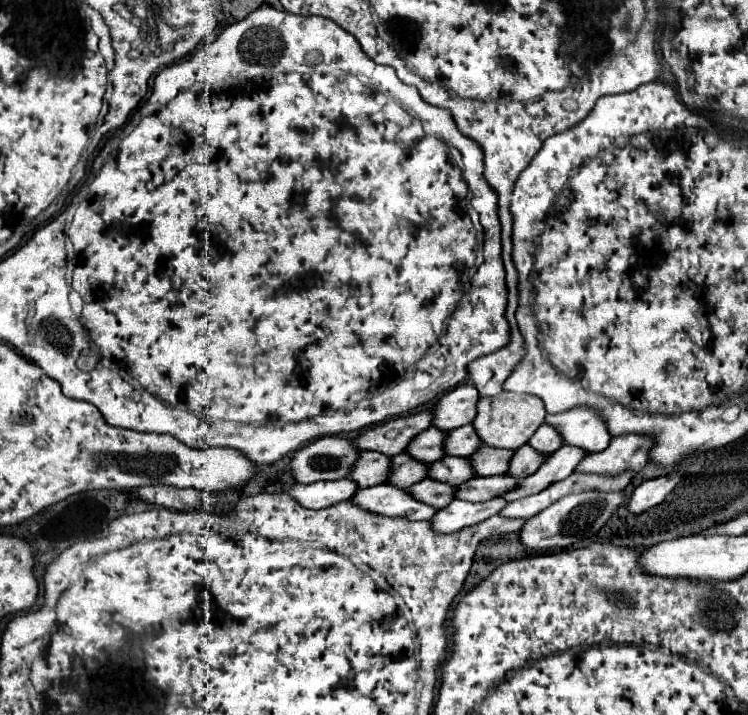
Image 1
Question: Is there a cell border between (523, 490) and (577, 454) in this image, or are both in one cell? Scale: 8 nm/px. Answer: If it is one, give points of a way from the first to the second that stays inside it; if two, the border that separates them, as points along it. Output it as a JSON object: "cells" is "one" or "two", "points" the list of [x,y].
{"cells":"one","points":[[545,473]]}

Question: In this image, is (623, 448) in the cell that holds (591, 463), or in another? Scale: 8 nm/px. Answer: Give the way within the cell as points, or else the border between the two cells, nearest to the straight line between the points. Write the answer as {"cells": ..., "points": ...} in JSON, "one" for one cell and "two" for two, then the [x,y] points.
{"cells":"one","points":[[613,449]]}

